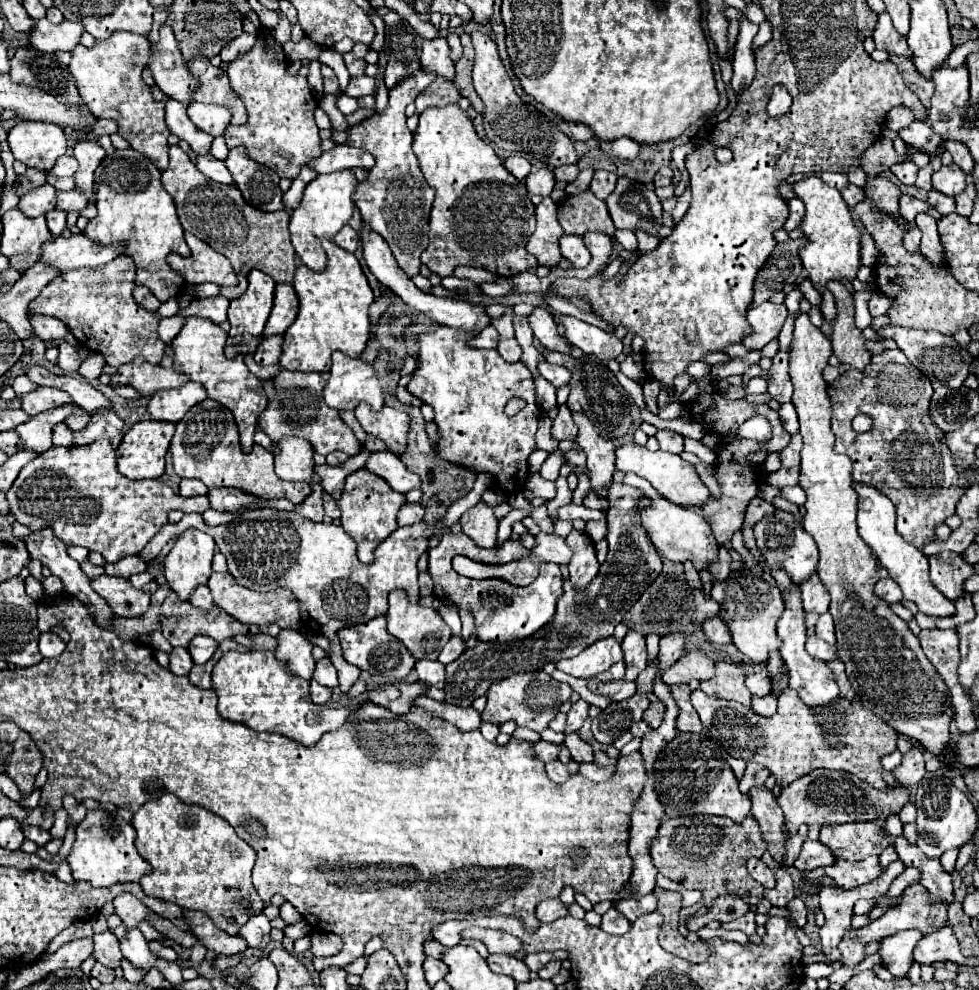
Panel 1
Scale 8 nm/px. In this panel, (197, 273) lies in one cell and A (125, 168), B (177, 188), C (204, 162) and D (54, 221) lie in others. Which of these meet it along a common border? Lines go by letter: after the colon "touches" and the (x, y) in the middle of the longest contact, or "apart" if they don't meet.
A: touches (176, 272)
B: touches (213, 249)
C: apart
D: apart

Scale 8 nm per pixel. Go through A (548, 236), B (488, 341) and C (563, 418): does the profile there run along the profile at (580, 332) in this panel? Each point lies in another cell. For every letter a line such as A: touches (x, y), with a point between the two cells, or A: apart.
A: apart
B: apart
C: apart

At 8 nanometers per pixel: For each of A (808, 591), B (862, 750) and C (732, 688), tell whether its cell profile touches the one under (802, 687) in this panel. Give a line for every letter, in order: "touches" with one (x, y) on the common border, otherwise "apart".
A: touches (801, 599)
B: touches (805, 701)
C: apart

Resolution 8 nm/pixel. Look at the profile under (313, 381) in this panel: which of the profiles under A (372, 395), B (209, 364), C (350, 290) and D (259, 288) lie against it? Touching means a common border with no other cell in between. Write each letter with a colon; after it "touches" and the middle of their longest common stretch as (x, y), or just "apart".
A: touches (323, 397)
B: touches (260, 413)
C: touches (301, 371)
D: apart

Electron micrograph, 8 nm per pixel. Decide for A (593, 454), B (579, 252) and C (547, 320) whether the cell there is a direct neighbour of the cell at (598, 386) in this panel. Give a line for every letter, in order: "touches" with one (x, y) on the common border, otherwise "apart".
A: touches (593, 424)
B: apart
C: touches (562, 353)

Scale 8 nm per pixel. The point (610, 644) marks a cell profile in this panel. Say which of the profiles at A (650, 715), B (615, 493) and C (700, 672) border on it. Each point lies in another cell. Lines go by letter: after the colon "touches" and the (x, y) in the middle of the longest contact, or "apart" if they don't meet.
A: apart
B: touches (584, 649)
C: apart

